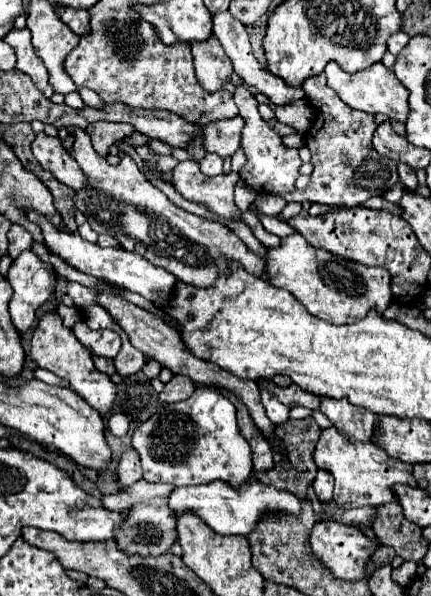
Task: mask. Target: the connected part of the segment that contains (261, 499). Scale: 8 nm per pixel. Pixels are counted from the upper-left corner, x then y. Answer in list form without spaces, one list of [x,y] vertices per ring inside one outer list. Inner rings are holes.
[[[250,476],[238,490],[224,482],[210,482],[210,484],[200,484],[200,486],[180,486],[172,490],[168,496],[168,506],[176,512],[192,512],[200,516],[216,534],[250,534],[250,530],[256,526],[262,514],[272,512],[272,510],[282,510],[282,512],[292,512],[296,514],[300,510],[300,500],[286,492],[286,490],[276,490],[274,486],[260,484],[254,476]]]

